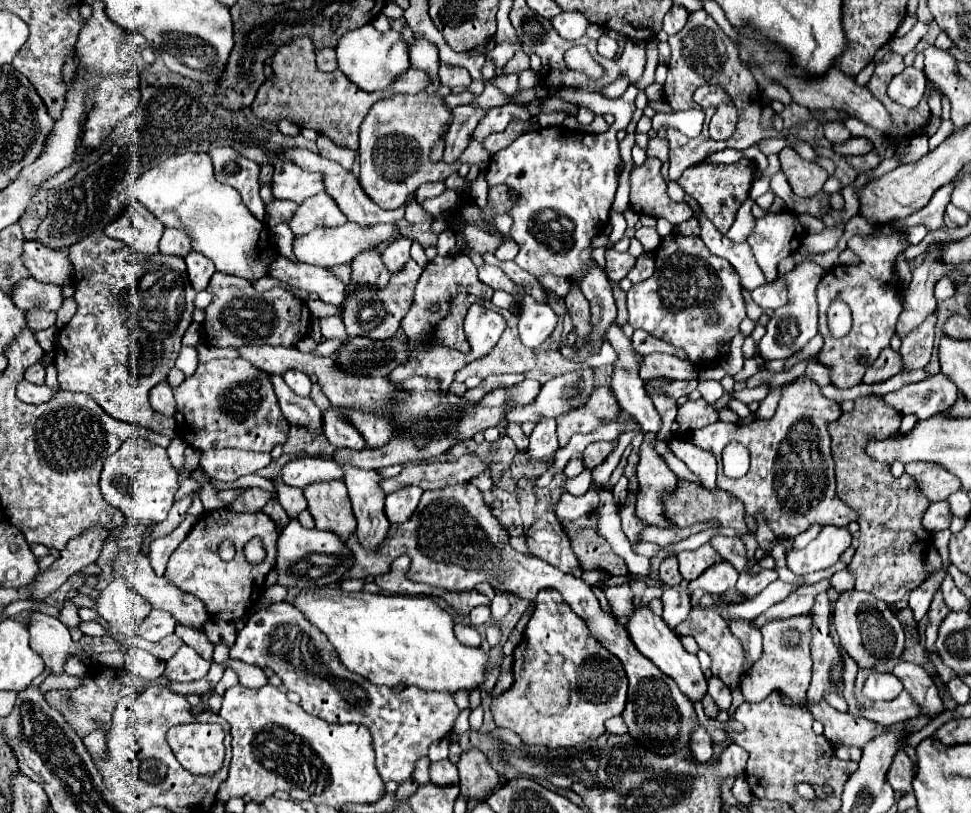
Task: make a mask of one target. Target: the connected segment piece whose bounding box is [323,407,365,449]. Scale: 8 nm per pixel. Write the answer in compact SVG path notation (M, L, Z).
M329 407L323 413L323 433L333 447L349 447L349 449L365 447L361 433L351 423L345 423L345 419L337 419L337 415L333 415L333 407Z

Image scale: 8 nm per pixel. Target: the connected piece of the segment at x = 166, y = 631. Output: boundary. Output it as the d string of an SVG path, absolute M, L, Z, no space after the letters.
M153 609L151 615L143 619L143 623L139 627L139 635L147 641L161 641L163 637L173 633L175 625L177 625L177 621L169 611Z

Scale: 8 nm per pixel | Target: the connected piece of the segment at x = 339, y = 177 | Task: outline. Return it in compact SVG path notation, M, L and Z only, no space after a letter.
M293 149L293 151L283 151L283 155L287 159L291 159L293 163L297 163L301 169L305 171L319 171L323 173L323 179L325 179L325 191L335 199L335 203L341 207L341 211L347 215L349 221L355 221L355 223L361 223L361 225L377 225L377 223L385 223L385 221L401 221L403 219L403 207L395 209L395 211L381 211L381 207L377 207L373 201L367 199L367 195L361 191L361 185L359 181L353 177L351 171L345 171L341 169L337 163L321 157L321 155L315 155L311 151L305 151L305 149Z

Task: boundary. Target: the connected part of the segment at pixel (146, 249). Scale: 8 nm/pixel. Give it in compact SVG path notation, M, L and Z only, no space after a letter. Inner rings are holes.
M131 201L125 213L105 227L105 235L129 245L135 253L151 257L159 253L159 239L163 235L163 225L141 207L141 203Z

